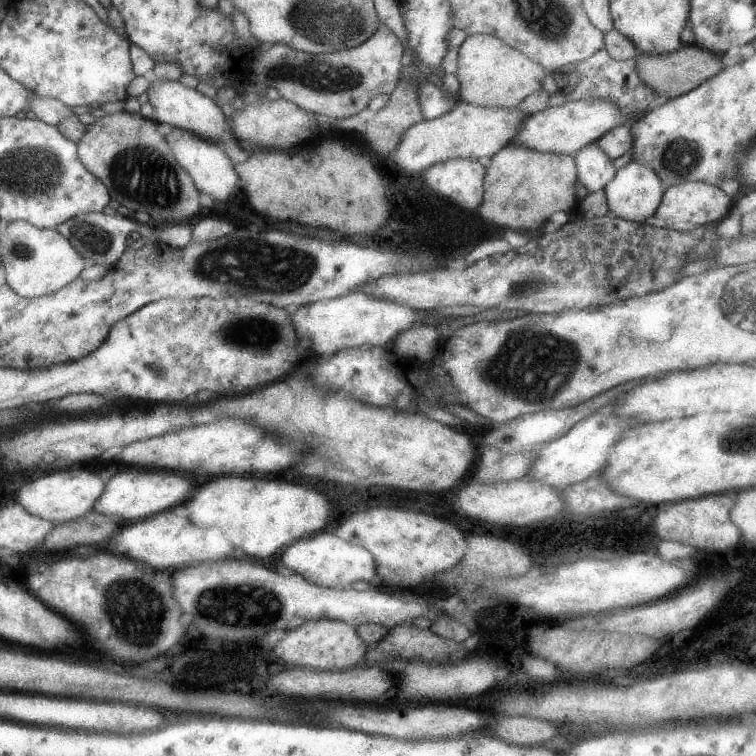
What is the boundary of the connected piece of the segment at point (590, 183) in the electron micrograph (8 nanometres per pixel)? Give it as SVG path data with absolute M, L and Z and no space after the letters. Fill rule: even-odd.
M593 143L581 147L573 156L577 180L587 194L593 194L613 180L616 170L603 150Z

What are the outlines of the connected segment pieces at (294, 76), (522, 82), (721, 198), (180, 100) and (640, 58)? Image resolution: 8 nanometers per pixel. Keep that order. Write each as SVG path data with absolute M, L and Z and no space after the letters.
M383 24L359 46L331 53L306 53L282 44L262 48L251 62L250 83L275 88L281 99L331 121L358 114L375 95L391 94L404 61L399 38Z
M489 34L466 35L458 46L458 102L480 107L515 107L523 98L542 88L546 71L515 48Z
M687 181L668 187L663 191L661 202L655 209L655 218L663 220L667 227L677 222L691 222L693 226L703 227L710 223L716 223L728 215L733 203L730 194L726 194L719 187L701 182Z
M150 78L150 83L146 90L147 100L155 112L155 121L164 129L178 128L195 134L197 138L203 138L207 142L217 144L223 154L233 160L239 160L244 156L242 149L238 146L238 139L233 136L229 128L228 119L225 118L214 99L207 98L199 94L195 89L185 88L179 81L155 80Z
M682 44L675 52L667 52L667 54L640 53L635 57L635 68L637 68L637 76L655 90L657 97L665 96L667 92L667 100L669 100L697 88L701 82L721 72L724 66L720 57L721 55L706 51L695 44Z

